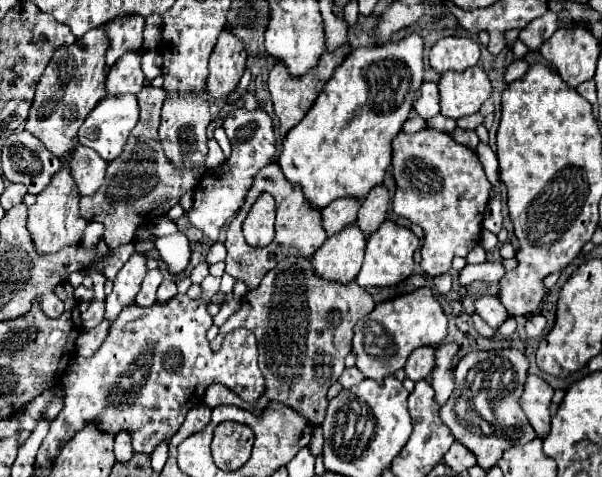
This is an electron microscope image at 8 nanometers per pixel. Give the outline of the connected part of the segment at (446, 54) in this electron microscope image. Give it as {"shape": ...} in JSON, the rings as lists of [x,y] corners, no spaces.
{"shape":[[[446,36],[430,50],[430,66],[440,74],[446,70],[466,70],[476,66],[478,60],[480,46],[466,36]]]}

